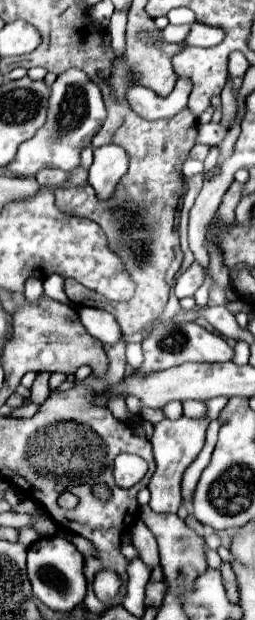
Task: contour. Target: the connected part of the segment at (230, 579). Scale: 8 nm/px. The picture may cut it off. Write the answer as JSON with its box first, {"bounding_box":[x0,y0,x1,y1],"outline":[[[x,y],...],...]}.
{"bounding_box":[220,562,238,604],"outline":[[[222,562],[220,566],[220,572],[222,572],[222,580],[224,580],[224,588],[226,588],[226,596],[232,604],[238,602],[238,582],[236,582],[236,576],[232,574],[232,568],[228,562]]]}

